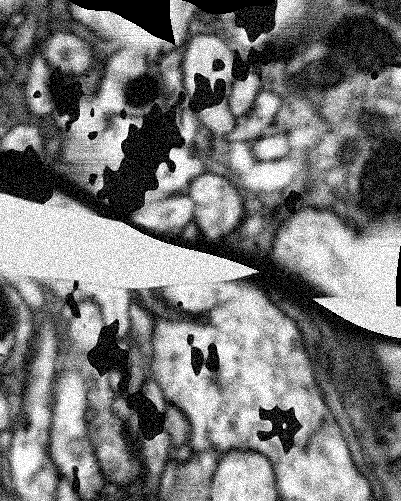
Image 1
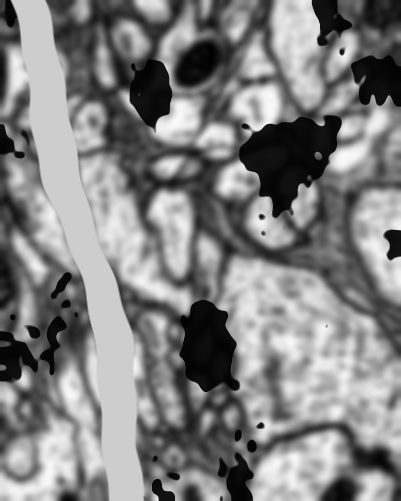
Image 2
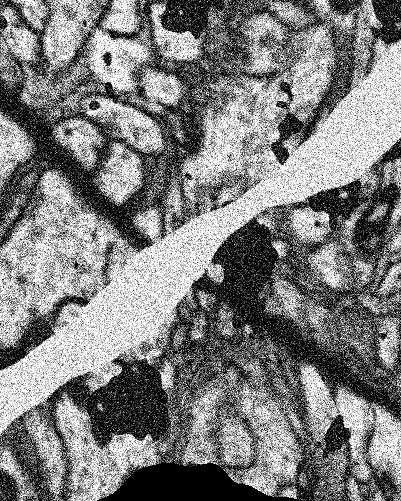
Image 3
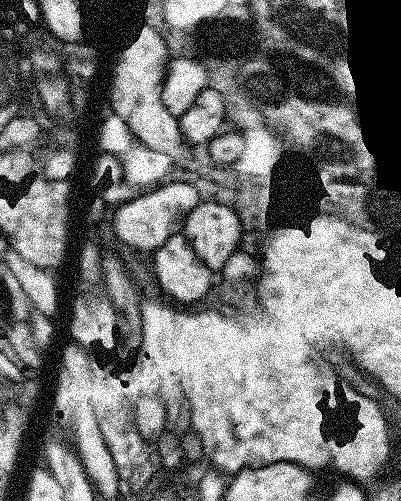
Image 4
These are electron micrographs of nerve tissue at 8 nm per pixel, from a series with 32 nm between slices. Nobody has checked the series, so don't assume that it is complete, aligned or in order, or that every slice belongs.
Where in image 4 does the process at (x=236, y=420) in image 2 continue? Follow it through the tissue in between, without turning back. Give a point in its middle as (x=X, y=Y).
(x=192, y=445)

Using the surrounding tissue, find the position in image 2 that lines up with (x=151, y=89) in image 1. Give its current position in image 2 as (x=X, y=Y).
(x=207, y=61)

